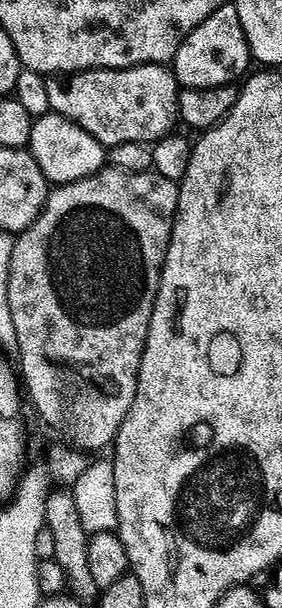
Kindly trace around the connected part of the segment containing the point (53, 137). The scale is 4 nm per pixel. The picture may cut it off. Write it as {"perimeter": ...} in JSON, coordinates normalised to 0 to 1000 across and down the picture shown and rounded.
{"perimeter":[[[181,183],[117,197],[92,243],[135,268],[156,293],[188,306],[305,294],[376,271],[376,240],[362,234],[333,229],[319,215],[291,215],[277,202]]]}

